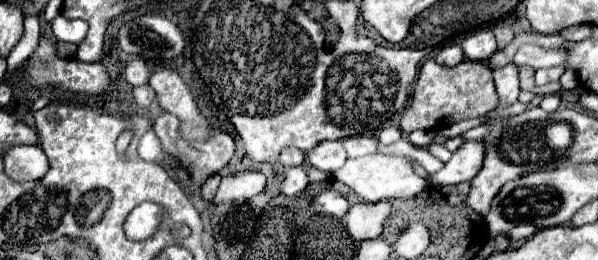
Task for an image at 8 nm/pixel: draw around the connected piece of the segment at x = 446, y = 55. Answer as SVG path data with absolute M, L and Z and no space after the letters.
M449 45L435 57L435 61L441 65L447 65L447 67L455 67L463 61L463 51L459 45Z

